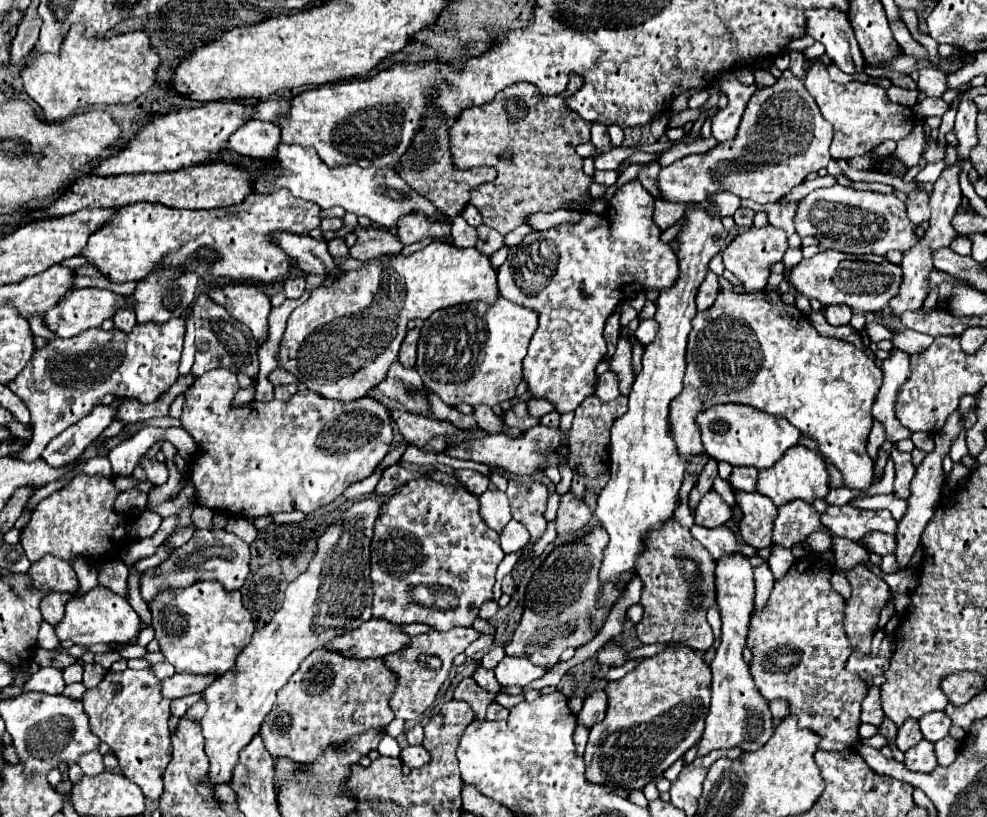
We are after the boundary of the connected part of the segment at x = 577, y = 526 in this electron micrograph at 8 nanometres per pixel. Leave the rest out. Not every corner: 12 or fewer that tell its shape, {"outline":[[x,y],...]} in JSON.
{"outline":[[563,494],[555,528],[575,536],[591,520],[585,502]]}

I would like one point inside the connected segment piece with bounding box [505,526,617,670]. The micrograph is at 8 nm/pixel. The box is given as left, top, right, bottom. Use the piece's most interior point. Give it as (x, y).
(561, 593)

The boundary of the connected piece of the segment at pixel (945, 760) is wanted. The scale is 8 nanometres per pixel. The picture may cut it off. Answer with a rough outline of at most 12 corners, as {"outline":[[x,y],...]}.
{"outline":[[951,736],[937,740],[935,756],[941,766],[949,766],[961,742]]}

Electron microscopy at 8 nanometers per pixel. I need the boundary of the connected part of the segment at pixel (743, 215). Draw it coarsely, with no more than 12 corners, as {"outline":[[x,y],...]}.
{"outline":[[740,207],[733,215],[735,224],[750,228],[755,212]]}

